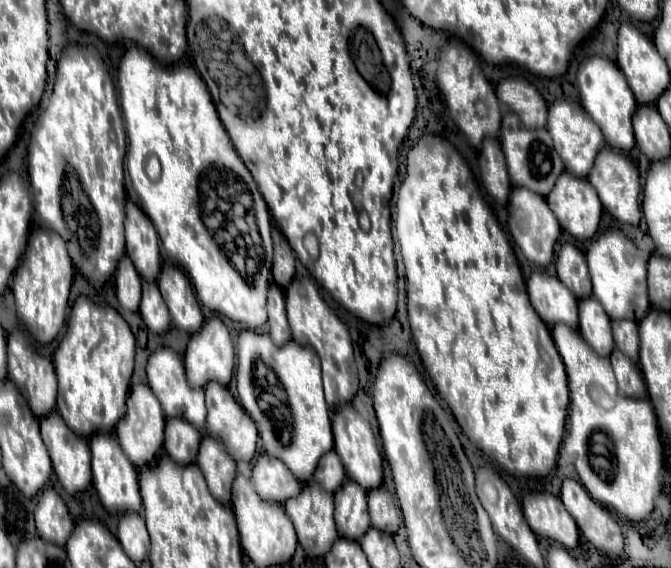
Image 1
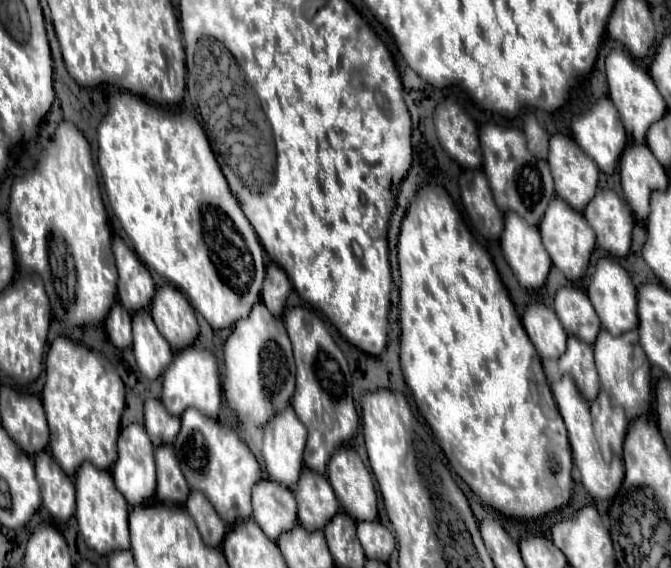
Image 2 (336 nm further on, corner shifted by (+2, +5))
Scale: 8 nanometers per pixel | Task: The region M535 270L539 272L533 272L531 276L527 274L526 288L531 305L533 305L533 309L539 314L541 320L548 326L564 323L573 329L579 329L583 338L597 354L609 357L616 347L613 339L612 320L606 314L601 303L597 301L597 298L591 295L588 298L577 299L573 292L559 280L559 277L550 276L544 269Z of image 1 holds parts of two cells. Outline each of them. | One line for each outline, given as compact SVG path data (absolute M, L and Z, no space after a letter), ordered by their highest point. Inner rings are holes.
M535 269L539 272L533 272L531 276L526 276L526 288L529 293L529 298L533 309L536 310L541 320L548 326L557 323L578 329L578 299L573 295L573 292L559 280L557 276L550 276L544 269Z
M595 296L578 299L578 329L589 346L600 354L608 356L614 350L612 320L606 314Z

